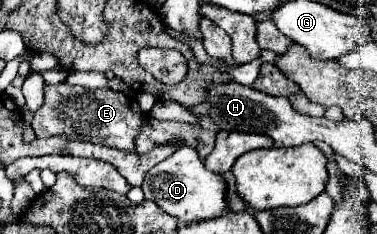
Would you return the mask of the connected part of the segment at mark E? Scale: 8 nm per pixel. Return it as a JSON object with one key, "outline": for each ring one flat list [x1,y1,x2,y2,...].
{"outline":[[62,82,44,88,44,104,40,110,36,110,32,128,38,138,48,138,56,134,68,138,76,136,78,140,134,152,136,150,134,140,136,134,140,134,140,126,144,124,144,118,146,114,140,110,138,102,122,92,114,92,114,90,88,92,82,86,70,86]]}

